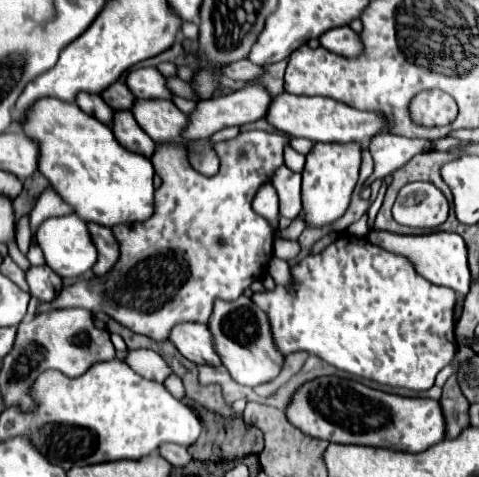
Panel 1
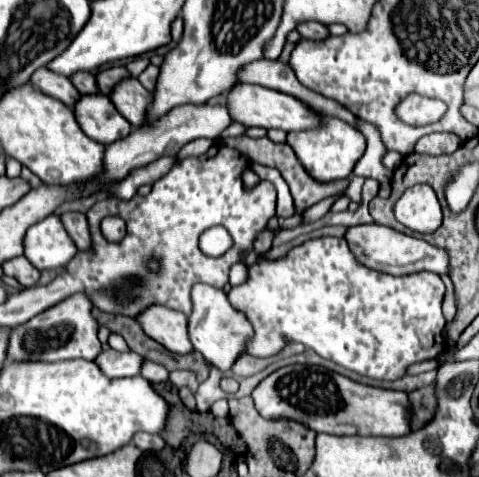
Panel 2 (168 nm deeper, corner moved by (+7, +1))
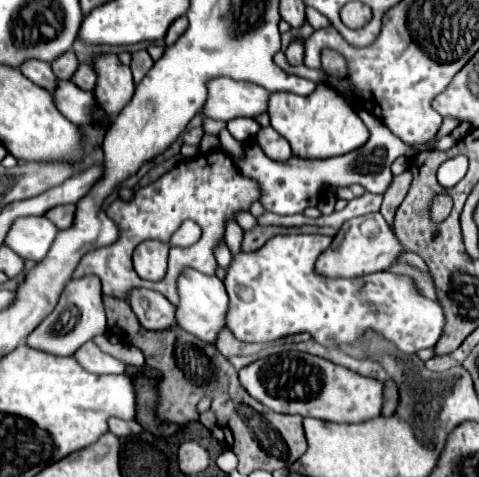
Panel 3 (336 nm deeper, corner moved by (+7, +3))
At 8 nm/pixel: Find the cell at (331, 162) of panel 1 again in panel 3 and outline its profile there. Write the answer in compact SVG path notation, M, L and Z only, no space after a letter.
M318 84L310 96L298 96L290 92L272 94L270 122L272 128L290 142L294 156L300 156L304 160L326 160L342 156L364 146L368 140L368 128L364 122L350 108L350 104L326 84Z

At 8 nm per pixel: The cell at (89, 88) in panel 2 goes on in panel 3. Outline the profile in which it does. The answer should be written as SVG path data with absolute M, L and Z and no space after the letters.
M64 52L60 58L56 58L52 62L52 70L56 76L60 76L58 80L72 80L72 74L78 68L78 58L74 52Z

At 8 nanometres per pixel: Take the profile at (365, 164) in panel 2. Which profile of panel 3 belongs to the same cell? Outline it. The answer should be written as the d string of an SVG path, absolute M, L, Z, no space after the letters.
M358 110L358 116L362 118L362 122L366 126L374 126L374 130L370 132L370 138L364 146L360 146L356 152L348 152L348 156L340 156L340 158L326 158L326 160L302 160L302 158L292 158L290 162L274 162L270 160L258 146L256 142L248 142L246 146L246 156L244 160L240 160L240 164L236 164L240 168L240 172L244 176L250 176L254 180L258 180L258 184L262 186L262 206L268 212L274 214L300 214L304 212L308 206L316 206L318 198L322 196L322 190L326 190L328 186L350 186L350 184L360 184L364 186L368 192L374 194L384 194L384 190L388 188L390 180L392 180L392 172L390 166L398 156L407 156L412 152L420 153L428 150L448 150L456 144L456 140L448 134L432 144L416 144L407 145L400 138L396 138L376 116L372 116L368 110Z

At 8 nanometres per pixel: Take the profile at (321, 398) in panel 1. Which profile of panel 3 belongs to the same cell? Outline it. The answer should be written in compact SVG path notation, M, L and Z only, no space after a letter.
M284 352L256 360L240 370L240 384L266 408L280 414L300 414L336 424L358 424L382 414L384 384L354 374L344 366L336 366L324 358L304 352Z

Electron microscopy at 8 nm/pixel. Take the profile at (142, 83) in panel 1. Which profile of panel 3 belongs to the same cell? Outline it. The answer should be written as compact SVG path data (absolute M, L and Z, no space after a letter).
M80 64L76 74L72 76L72 82L80 86L82 90L94 90L96 88L96 70L92 64Z

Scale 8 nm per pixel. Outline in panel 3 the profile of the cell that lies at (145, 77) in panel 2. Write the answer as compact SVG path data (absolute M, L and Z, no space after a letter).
M140 50L140 52L134 52L132 54L130 68L132 68L132 74L134 74L134 82L136 84L140 84L140 80L148 74L148 70L152 68L152 64L154 64L154 60L150 58L150 54L146 50Z

